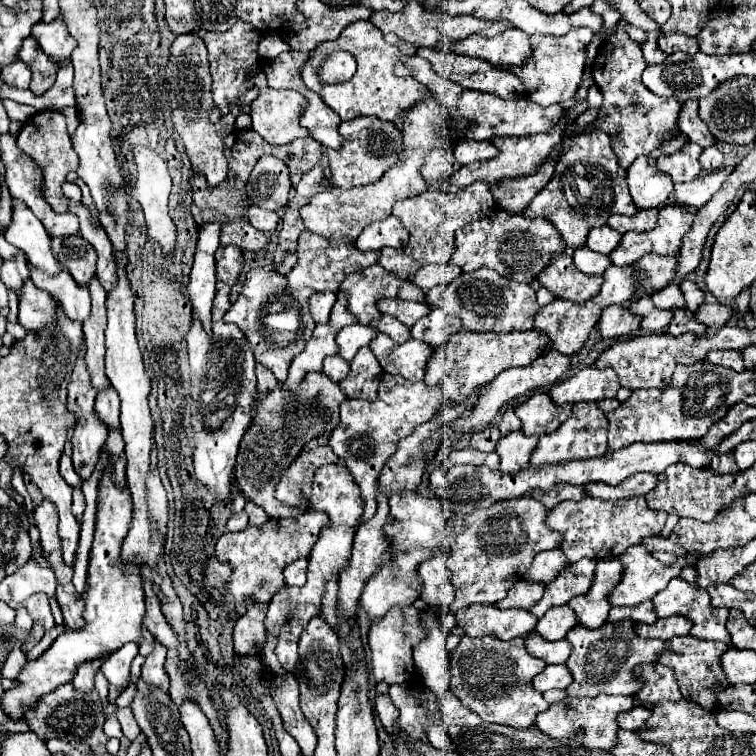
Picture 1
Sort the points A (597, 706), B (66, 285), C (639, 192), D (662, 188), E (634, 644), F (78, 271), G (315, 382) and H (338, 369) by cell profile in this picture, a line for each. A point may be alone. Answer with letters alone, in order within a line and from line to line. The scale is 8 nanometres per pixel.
A
B
C D
E
F
G
H

